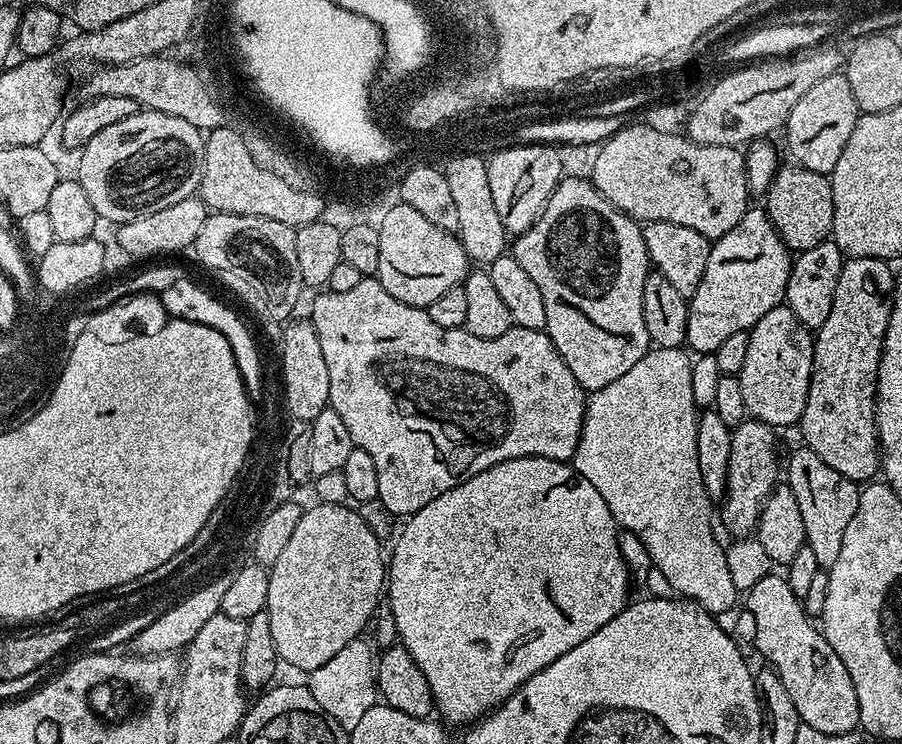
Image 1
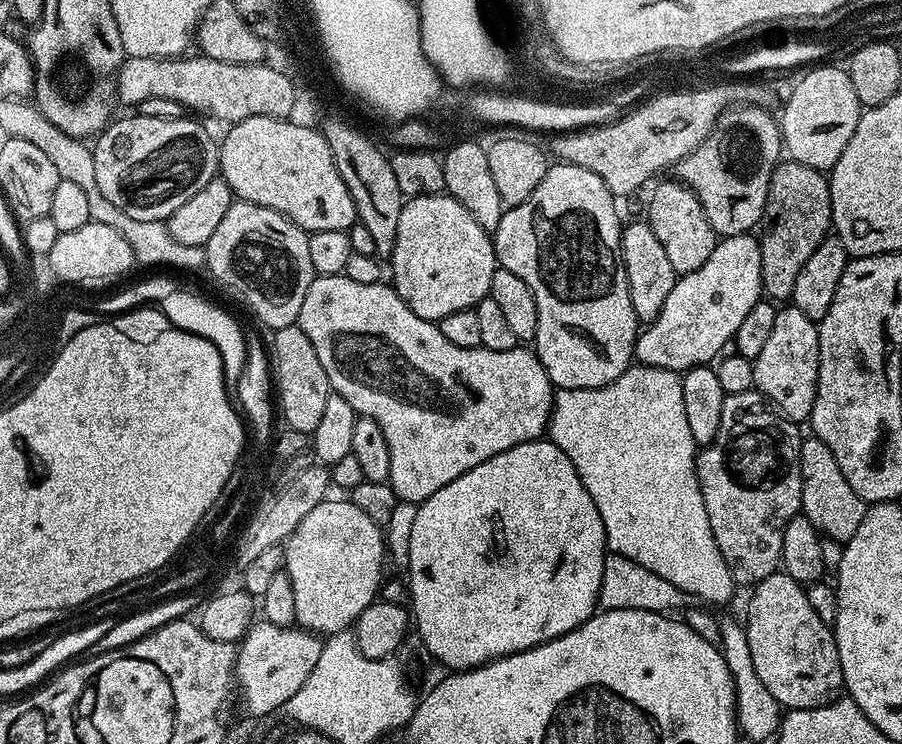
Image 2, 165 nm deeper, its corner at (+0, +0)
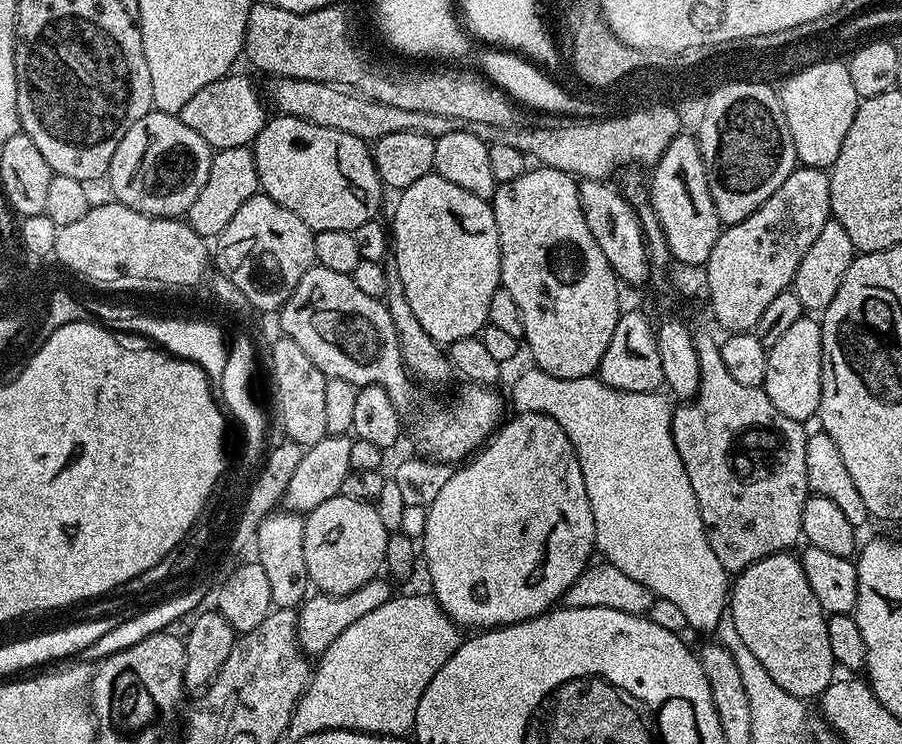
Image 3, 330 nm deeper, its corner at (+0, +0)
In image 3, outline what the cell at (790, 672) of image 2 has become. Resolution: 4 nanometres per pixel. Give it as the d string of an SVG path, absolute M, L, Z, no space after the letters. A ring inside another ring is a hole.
M791 551L779 552L773 556L754 562L746 570L742 570L730 584L730 610L734 614L734 626L746 642L746 647L754 653L754 658L762 662L762 667L770 673L770 678L786 690L786 694L794 694L801 700L811 701L811 696L820 698L834 679L834 661L830 654L830 634L826 634L828 616L818 606L818 598L814 598L814 590L810 590L810 582L806 582L806 574L802 570L799 559Z

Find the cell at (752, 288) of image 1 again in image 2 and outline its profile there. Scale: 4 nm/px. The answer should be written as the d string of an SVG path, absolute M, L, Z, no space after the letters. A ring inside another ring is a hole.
M752 234L717 239L714 254L698 270L677 279L660 316L637 335L635 359L681 374L700 364L711 365L727 349L724 347L733 343L739 324L762 299L763 291L759 239Z

